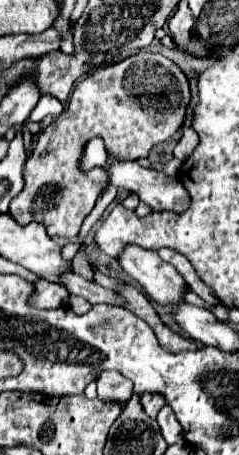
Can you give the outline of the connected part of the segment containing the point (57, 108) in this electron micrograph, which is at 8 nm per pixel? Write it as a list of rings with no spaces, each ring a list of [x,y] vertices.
[[[41,96],[37,106],[33,108],[33,112],[29,114],[27,122],[23,126],[27,126],[29,122],[41,122],[45,116],[59,116],[63,112],[63,104],[57,102],[55,98],[49,98],[49,96]]]

